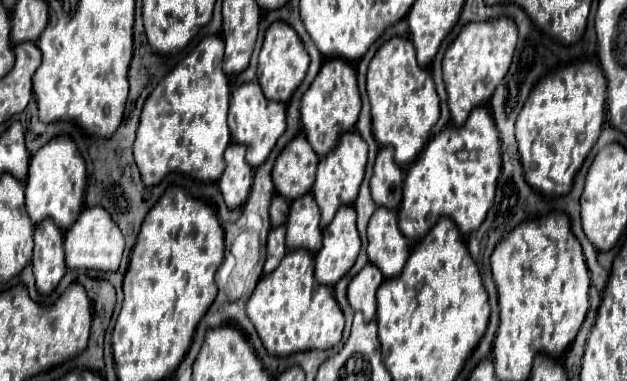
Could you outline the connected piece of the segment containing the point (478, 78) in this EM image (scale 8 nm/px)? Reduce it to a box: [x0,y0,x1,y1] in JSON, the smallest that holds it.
[443,16,517,126]

